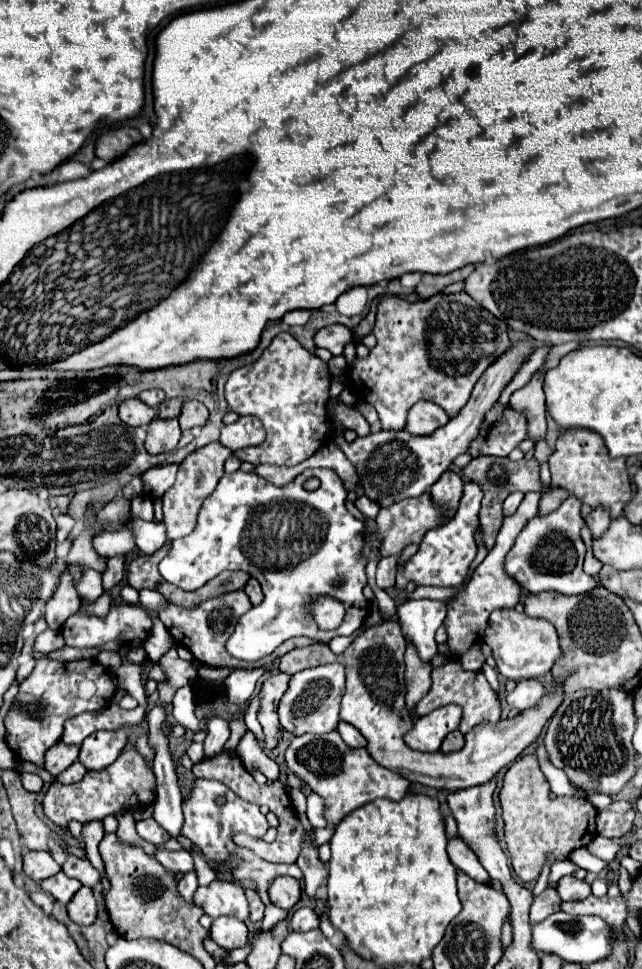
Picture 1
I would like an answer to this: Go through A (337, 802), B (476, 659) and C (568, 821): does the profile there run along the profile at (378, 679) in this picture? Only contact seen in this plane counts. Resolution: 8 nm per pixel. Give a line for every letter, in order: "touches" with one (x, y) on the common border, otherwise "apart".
A: touches (386, 767)
B: apart
C: touches (516, 759)

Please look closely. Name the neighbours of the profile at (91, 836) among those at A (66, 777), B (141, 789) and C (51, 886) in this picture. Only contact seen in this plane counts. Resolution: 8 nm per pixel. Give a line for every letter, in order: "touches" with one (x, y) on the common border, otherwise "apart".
A: apart
B: touches (92, 822)
C: apart

